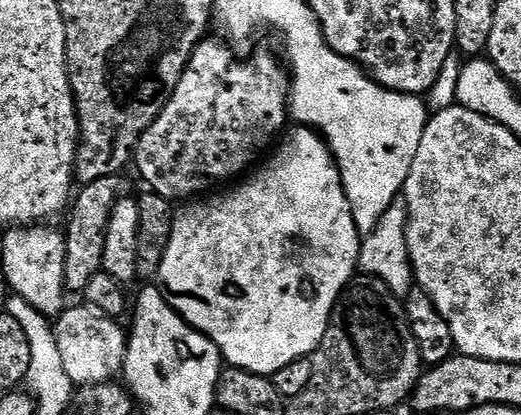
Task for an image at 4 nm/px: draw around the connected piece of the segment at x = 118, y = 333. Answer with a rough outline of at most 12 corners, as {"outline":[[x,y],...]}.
{"outline":[[86,303],[54,322],[61,367],[76,386],[123,372],[128,334]]}

